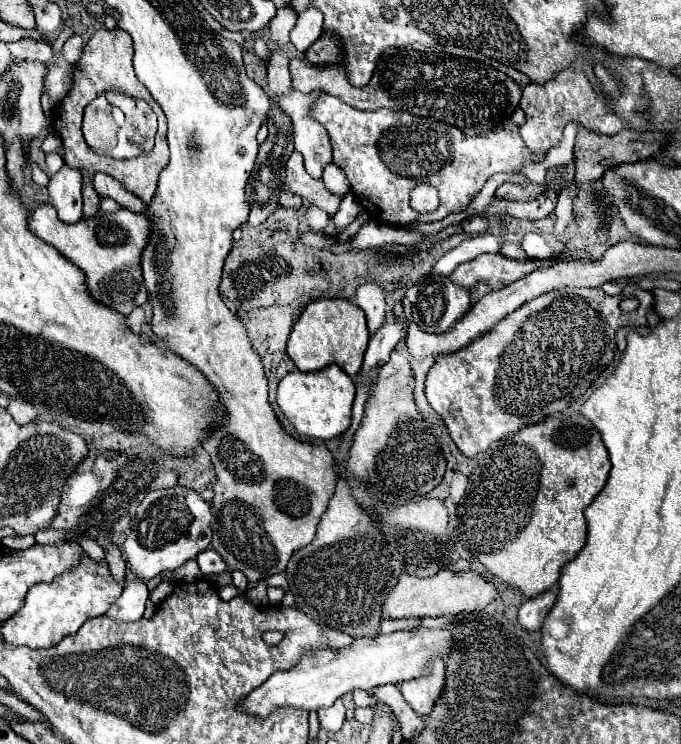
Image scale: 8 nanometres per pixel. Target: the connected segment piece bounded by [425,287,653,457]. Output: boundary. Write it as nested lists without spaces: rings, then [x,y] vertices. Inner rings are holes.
[[[561,287],[527,301],[517,311],[501,319],[491,331],[487,331],[487,335],[479,335],[475,343],[463,347],[463,351],[439,357],[427,373],[425,393],[429,405],[443,417],[451,439],[463,451],[463,455],[475,457],[493,441],[499,441],[525,425],[539,423],[557,411],[565,411],[571,403],[575,403],[613,361],[615,331],[623,325],[647,325],[645,315],[653,307],[653,295],[651,291],[639,289],[637,297],[639,307],[631,313],[623,313],[619,309],[619,295],[611,297],[599,287]]]

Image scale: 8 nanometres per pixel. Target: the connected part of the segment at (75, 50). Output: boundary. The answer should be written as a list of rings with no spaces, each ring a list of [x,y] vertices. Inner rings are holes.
[[[69,39],[69,41],[65,41],[65,45],[63,45],[63,49],[61,49],[61,57],[63,57],[67,63],[75,65],[75,63],[79,61],[81,53],[83,53],[83,45],[85,45],[83,39]]]

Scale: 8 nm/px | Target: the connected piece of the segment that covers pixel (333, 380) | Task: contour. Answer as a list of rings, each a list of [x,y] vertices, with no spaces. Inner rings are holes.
[[[329,365],[321,371],[311,373],[295,369],[279,381],[277,389],[277,403],[285,417],[289,419],[289,423],[297,429],[297,433],[321,441],[339,437],[349,429],[353,399],[355,399],[353,379],[347,377],[339,365]]]

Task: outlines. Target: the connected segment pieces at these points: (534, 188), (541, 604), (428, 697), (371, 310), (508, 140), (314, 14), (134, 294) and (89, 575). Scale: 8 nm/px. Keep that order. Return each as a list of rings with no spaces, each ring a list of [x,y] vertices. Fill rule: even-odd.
[[[503,183],[495,195],[501,199],[509,199],[509,201],[529,201],[529,199],[535,199],[537,195],[541,195],[545,191],[545,187],[547,185],[535,185],[535,183],[527,183],[527,185]]]
[[[555,589],[543,593],[543,595],[527,599],[519,609],[519,623],[527,631],[539,631],[543,621],[545,621],[545,617],[551,611],[551,607],[555,605],[555,599],[557,599],[557,591]]]
[[[439,659],[431,663],[431,675],[421,677],[421,679],[411,679],[401,685],[403,699],[413,707],[413,711],[419,717],[427,717],[431,713],[431,707],[443,695],[443,679],[445,679],[445,669],[439,667]]]
[[[365,283],[355,293],[355,305],[365,311],[369,333],[375,333],[385,321],[385,295],[375,283]]]
[[[319,95],[311,117],[319,121],[331,137],[335,165],[341,167],[351,183],[351,191],[371,219],[389,225],[407,225],[411,221],[435,223],[451,213],[465,211],[493,173],[519,173],[525,161],[543,161],[533,155],[517,131],[491,127],[487,135],[465,135],[459,127],[423,119],[401,111],[357,111],[331,95]],[[429,183],[439,191],[439,207],[433,213],[417,213],[409,205],[409,193],[415,185]]]
[[[309,7],[299,15],[297,25],[291,31],[291,43],[299,51],[307,51],[323,35],[323,15],[317,7]]]
[[[43,203],[31,213],[29,229],[45,243],[59,249],[85,273],[87,287],[97,301],[117,309],[123,315],[129,315],[135,307],[147,301],[147,289],[143,287],[143,275],[139,271],[139,255],[143,255],[143,247],[147,247],[147,235],[151,235],[151,223],[147,223],[147,215],[119,209],[115,213],[83,217],[81,221],[69,225],[57,217],[53,205]]]
[[[83,553],[79,567],[73,567],[67,575],[59,575],[55,583],[41,583],[29,589],[25,605],[1,625],[3,639],[11,645],[27,645],[31,649],[53,647],[63,637],[73,635],[87,619],[103,615],[121,591],[123,583],[115,581],[107,561],[95,561]]]

